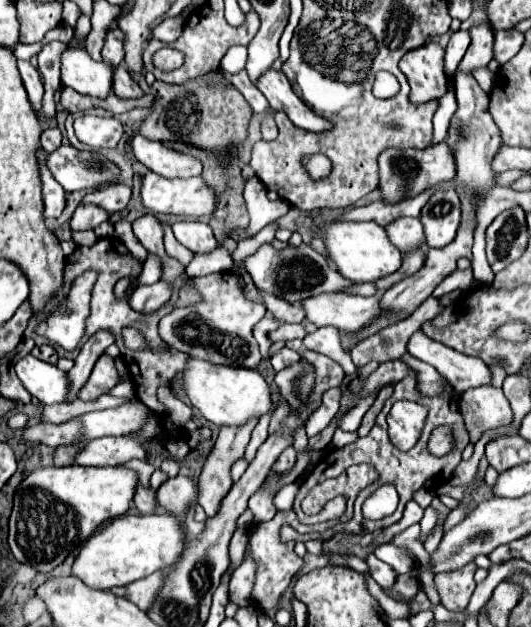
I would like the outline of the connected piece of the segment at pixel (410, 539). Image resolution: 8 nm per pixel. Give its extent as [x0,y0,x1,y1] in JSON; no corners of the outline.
[389,524,429,568]

